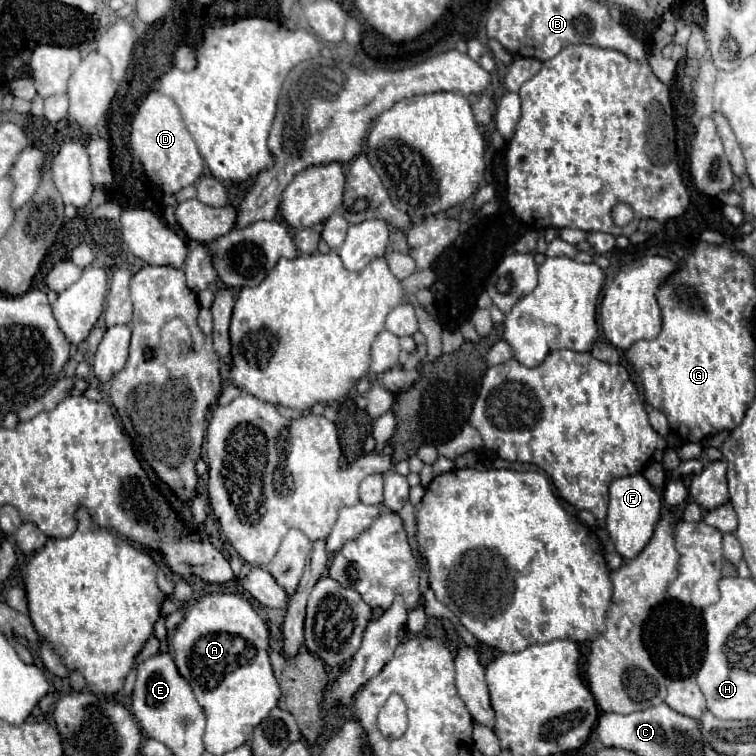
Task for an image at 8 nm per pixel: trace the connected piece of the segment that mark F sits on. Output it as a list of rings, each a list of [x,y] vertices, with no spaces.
[[[641,476],[617,478],[609,486],[609,510],[607,510],[607,532],[615,544],[615,550],[625,560],[633,560],[651,540],[655,524],[661,516],[659,492]]]

